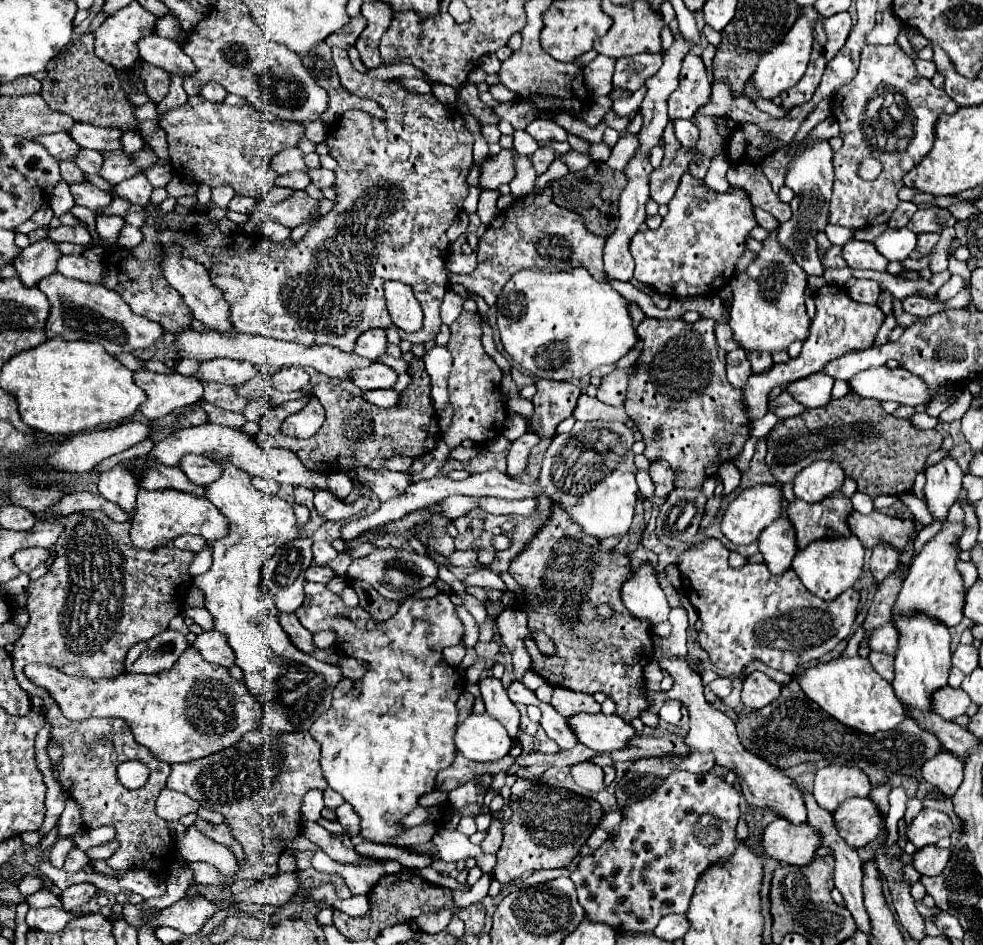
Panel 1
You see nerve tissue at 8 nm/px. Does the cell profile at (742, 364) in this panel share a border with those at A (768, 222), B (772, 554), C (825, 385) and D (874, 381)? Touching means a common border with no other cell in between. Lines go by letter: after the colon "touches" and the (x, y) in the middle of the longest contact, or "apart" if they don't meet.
A: apart
B: apart
C: apart
D: apart

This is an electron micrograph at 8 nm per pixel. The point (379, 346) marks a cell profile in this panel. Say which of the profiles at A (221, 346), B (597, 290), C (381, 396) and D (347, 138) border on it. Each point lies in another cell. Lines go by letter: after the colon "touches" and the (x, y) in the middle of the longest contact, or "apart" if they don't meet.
A: touches (362, 357)
B: apart
C: apart
D: touches (365, 331)

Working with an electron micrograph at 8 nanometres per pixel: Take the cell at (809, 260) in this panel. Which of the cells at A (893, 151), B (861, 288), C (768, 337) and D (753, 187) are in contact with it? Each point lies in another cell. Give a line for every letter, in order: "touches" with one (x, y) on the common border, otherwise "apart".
A: touches (832, 187)
B: apart
C: touches (790, 255)
D: touches (790, 216)

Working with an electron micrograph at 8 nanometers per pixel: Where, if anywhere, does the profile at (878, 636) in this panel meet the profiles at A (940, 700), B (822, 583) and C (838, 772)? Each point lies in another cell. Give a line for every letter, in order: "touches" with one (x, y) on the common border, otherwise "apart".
A: apart
B: apart
C: apart

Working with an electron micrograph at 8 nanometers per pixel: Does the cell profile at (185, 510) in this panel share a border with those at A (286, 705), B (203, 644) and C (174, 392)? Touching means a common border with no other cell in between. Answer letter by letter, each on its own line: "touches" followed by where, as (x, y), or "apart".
A: touches (222, 515)
B: apart
C: apart

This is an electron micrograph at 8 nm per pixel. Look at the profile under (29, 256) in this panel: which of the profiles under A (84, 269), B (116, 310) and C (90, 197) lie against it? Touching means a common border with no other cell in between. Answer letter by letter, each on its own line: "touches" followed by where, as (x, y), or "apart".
A: touches (57, 261)
B: touches (45, 277)
C: apart

